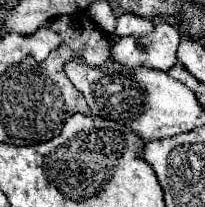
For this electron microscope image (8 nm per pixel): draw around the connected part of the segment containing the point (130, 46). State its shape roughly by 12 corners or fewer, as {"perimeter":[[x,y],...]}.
{"perimeter":[[168,23],[144,37],[120,37],[110,55],[128,67],[168,71],[180,33]]}

